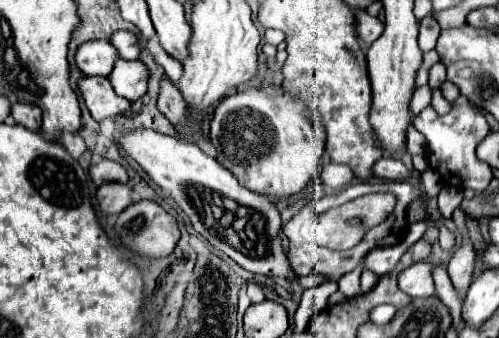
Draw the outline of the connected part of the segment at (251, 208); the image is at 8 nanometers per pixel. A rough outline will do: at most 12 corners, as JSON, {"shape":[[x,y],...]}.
{"shape":[[189,140],[119,144],[211,246],[253,274],[293,276],[281,214]]}

